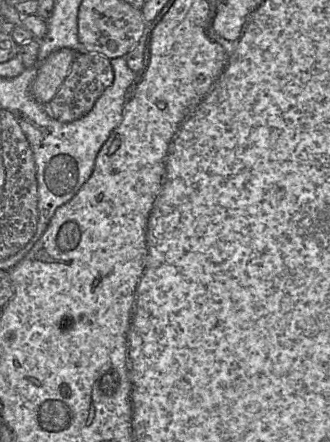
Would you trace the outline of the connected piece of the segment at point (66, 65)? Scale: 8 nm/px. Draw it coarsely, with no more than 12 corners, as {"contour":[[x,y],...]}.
{"contour":[[62,48],[46,58],[31,93],[46,105],[77,55]]}

